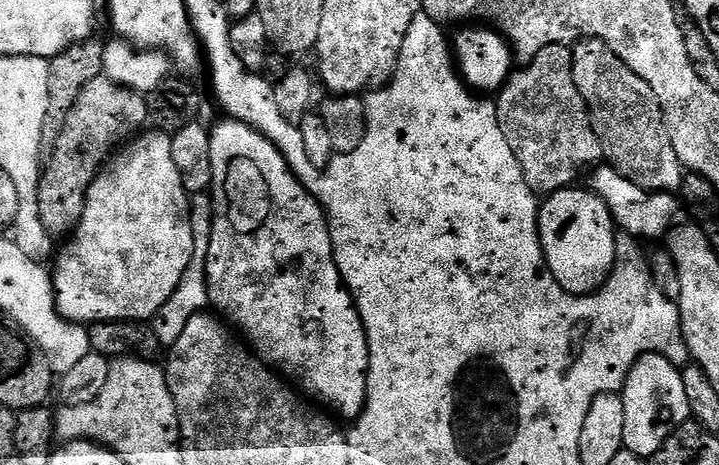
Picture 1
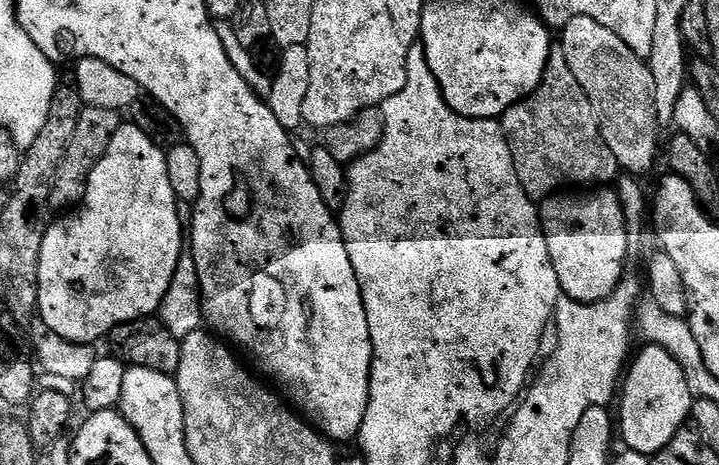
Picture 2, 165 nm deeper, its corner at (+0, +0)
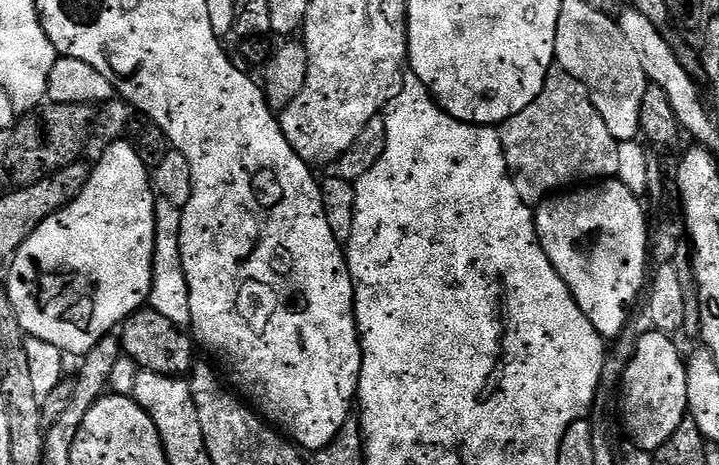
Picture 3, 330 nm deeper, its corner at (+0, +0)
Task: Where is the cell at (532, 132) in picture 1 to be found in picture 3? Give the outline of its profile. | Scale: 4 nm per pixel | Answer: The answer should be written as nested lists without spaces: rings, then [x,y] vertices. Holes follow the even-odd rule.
[[[553,66],[546,74],[546,82],[542,86],[538,98],[534,98],[534,102],[530,102],[530,106],[526,106],[526,110],[514,114],[503,124],[499,125],[498,131],[508,173],[514,182],[514,190],[518,190],[518,198],[522,198],[522,202],[526,202],[529,206],[541,204],[549,196],[559,193],[561,190],[568,190],[573,186],[588,186],[593,182],[611,180],[618,174],[618,146],[620,141],[614,138],[614,134],[610,134],[610,129],[607,128],[606,122],[602,122],[602,114],[598,114],[598,110],[594,110],[594,102],[590,102],[590,94],[586,90],[586,86],[582,86],[582,82],[578,82],[578,78],[574,78],[574,74],[566,74],[566,70],[562,70],[558,66]]]

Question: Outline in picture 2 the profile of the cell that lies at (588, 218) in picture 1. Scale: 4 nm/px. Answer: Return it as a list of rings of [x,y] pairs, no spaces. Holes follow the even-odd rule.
[[[592,190],[589,196],[568,196],[572,194],[553,194],[539,205],[540,223],[544,225],[544,237],[546,238],[546,246],[550,250],[550,262],[554,266],[554,274],[558,274],[558,282],[560,283],[561,293],[570,298],[574,298],[583,304],[597,304],[599,300],[605,300],[607,296],[611,296],[615,292],[616,287],[620,285],[620,281],[626,275],[624,263],[628,260],[628,251],[630,245],[628,243],[628,231],[626,230],[626,222],[624,221],[624,211],[620,205],[615,191],[612,190]]]

